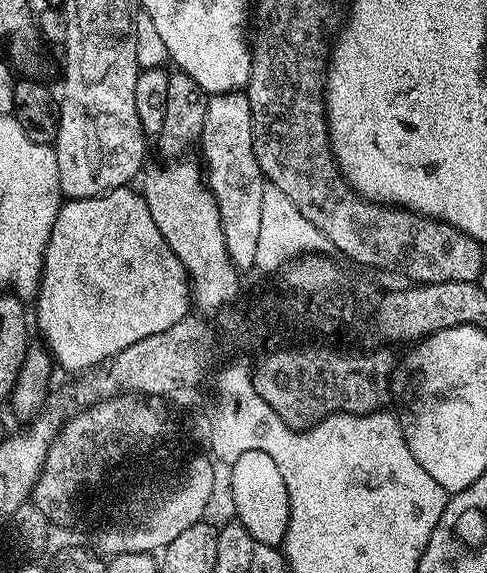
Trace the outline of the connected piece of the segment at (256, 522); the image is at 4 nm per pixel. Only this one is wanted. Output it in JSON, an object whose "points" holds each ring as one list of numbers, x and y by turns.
{"points":[[244,452,233,459,230,466,230,498,234,501,234,510,238,513,237,525,242,526,260,544,268,544,275,548,281,547,286,540,288,532,288,520,290,519,290,501,288,500,288,488,284,484,284,476,280,476,280,468,272,461,268,452]]}

